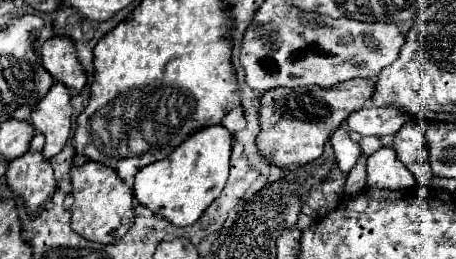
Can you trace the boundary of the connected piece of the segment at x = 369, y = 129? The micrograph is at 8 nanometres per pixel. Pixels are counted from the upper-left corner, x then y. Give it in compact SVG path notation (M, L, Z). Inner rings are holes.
M362 108L362 110L348 116L346 126L348 126L350 132L358 132L360 136L378 136L378 138L382 138L386 134L396 134L398 128L404 122L406 122L406 116L396 108Z

